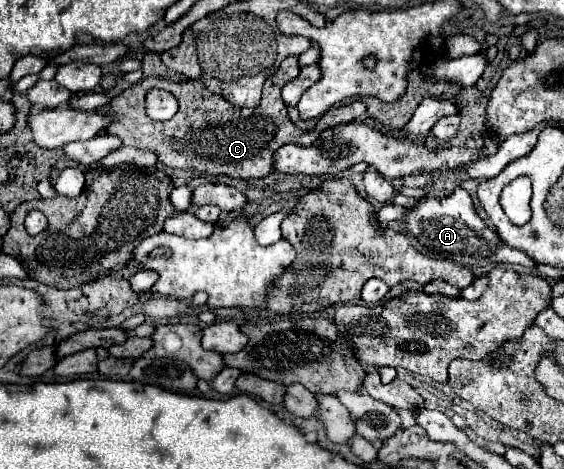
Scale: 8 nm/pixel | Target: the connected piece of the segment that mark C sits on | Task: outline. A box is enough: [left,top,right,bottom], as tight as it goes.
[97,58,365,178]

